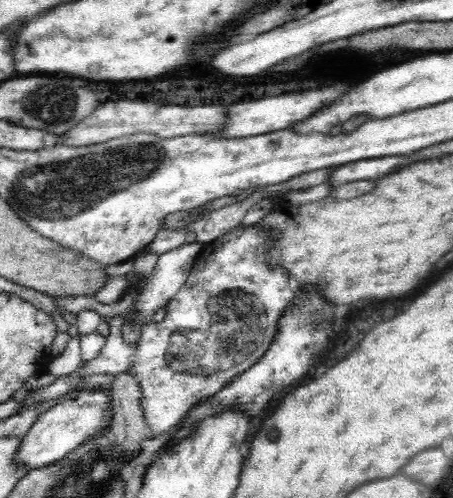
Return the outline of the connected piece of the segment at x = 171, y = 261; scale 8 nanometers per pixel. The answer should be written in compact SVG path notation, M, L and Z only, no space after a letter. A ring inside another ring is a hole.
M195 241L160 254L154 274L146 280L144 290L133 301L132 315L138 317L141 324L147 325L149 316L164 307L182 290L202 250L204 245Z

